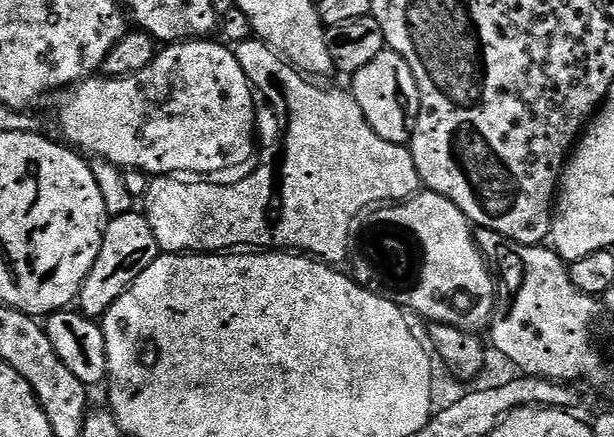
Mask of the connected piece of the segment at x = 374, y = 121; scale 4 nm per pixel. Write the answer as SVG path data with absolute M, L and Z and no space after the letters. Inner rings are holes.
M386 49L379 53L379 57L375 57L375 61L371 61L371 65L363 65L363 69L352 76L351 83L351 94L359 109L363 109L371 129L375 129L383 141L408 144L413 137L421 108L419 85L415 81L415 73L411 73L411 65L407 65L399 53Z

